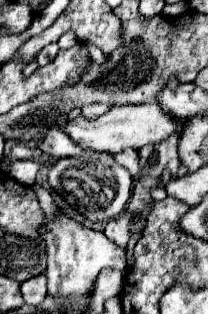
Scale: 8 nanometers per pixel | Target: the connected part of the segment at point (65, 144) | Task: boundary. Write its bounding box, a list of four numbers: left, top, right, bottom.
[38,126,84,158]

